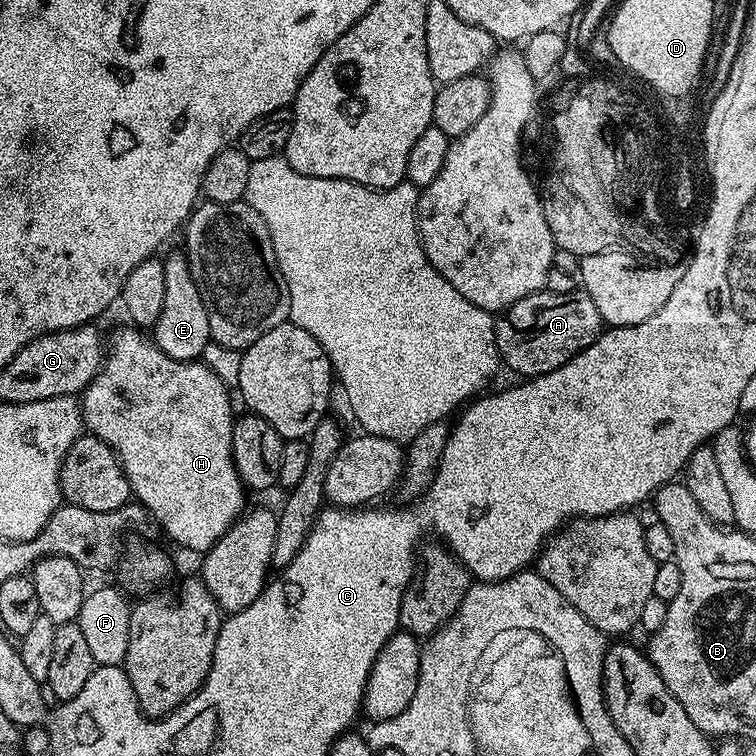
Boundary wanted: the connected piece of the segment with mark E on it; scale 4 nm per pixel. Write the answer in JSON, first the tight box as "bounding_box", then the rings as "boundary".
{"bounding_box":[154,250,210,360],"boundary":[[[177,250],[163,257],[166,274],[166,300],[162,306],[162,314],[158,314],[158,322],[154,329],[156,345],[162,354],[170,354],[175,360],[200,360],[206,346],[210,343],[210,318],[206,318],[206,310],[202,298],[198,294],[198,286],[192,277],[188,265],[188,257]]]}

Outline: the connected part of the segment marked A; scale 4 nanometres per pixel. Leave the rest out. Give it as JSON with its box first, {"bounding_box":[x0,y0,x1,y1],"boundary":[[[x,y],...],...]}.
{"bounding_box":[495,290,602,378],"boundary":[[[541,290],[514,302],[509,308],[495,317],[496,345],[505,369],[517,372],[517,377],[531,378],[541,376],[550,370],[558,370],[570,358],[574,358],[583,348],[589,348],[602,331],[602,321],[594,302],[583,291],[570,294],[554,294]]]}

